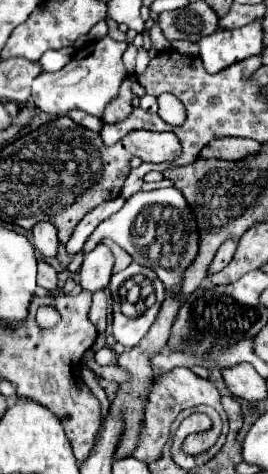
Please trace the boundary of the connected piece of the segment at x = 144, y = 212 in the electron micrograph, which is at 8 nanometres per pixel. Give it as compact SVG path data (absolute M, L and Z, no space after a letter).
M156 189L156 191L138 191L126 199L124 207L100 223L83 246L84 254L91 252L102 239L112 239L118 243L136 263L152 267L166 289L172 289L180 283L180 275L188 263L196 257L198 235L196 221L184 195L176 189Z

